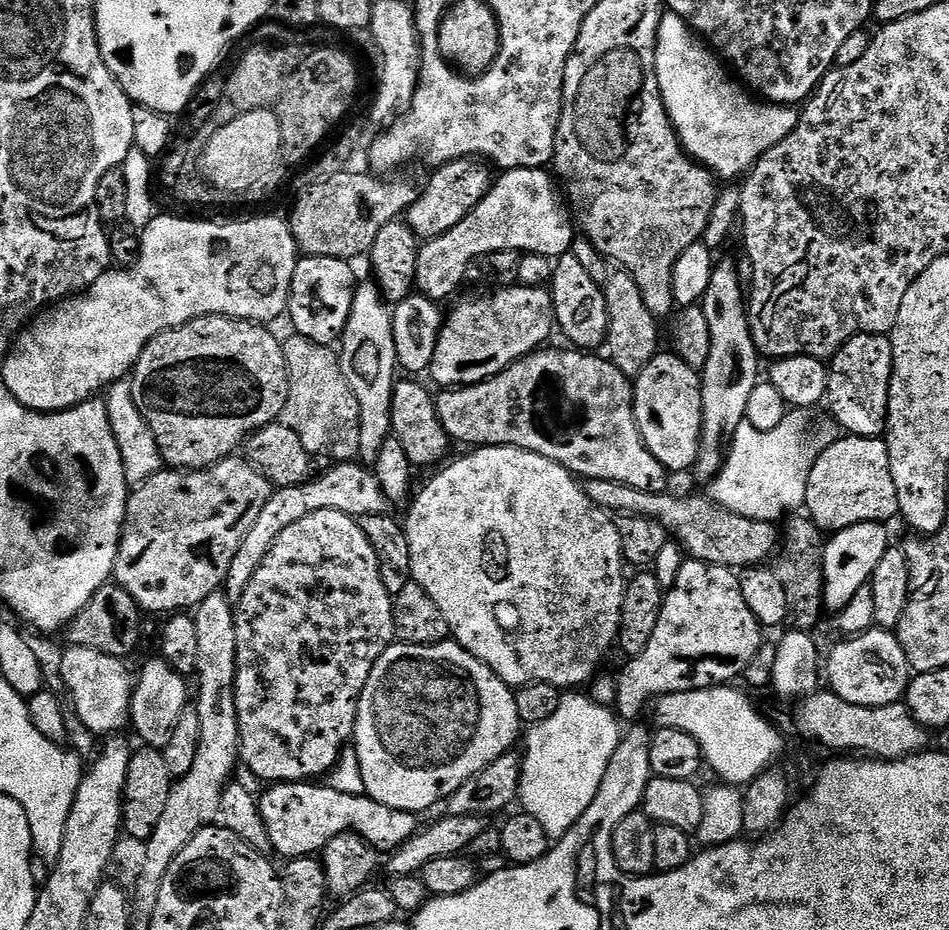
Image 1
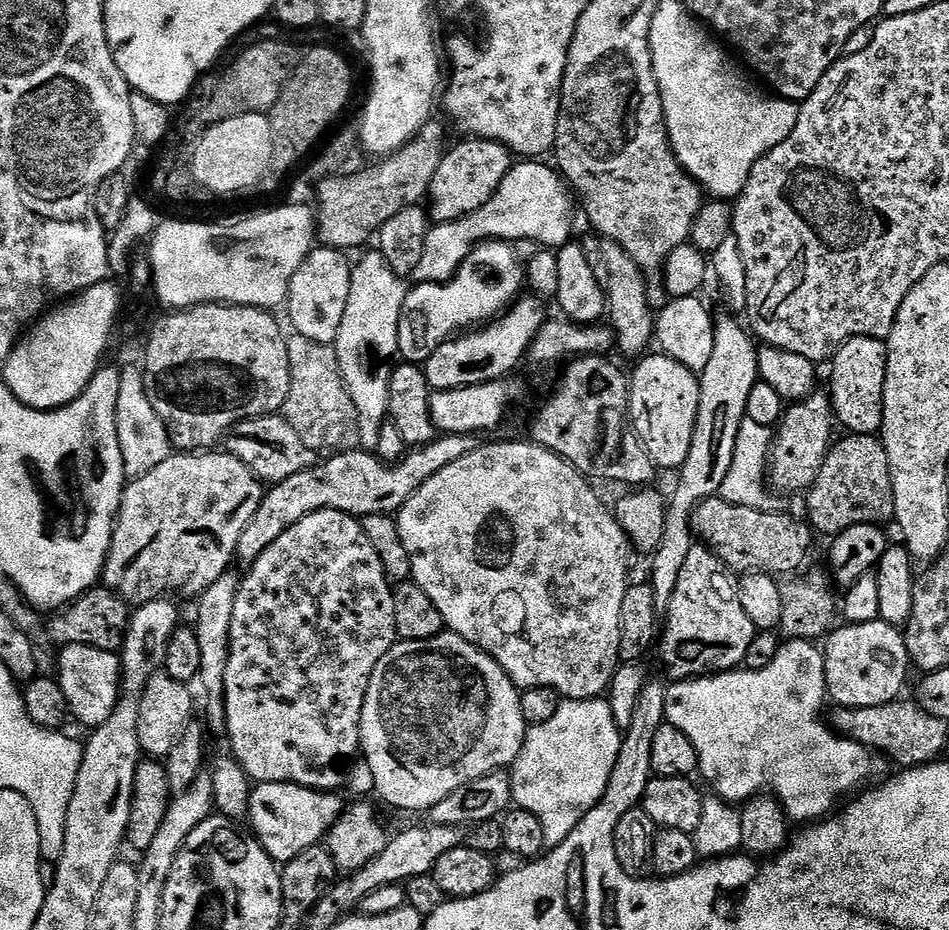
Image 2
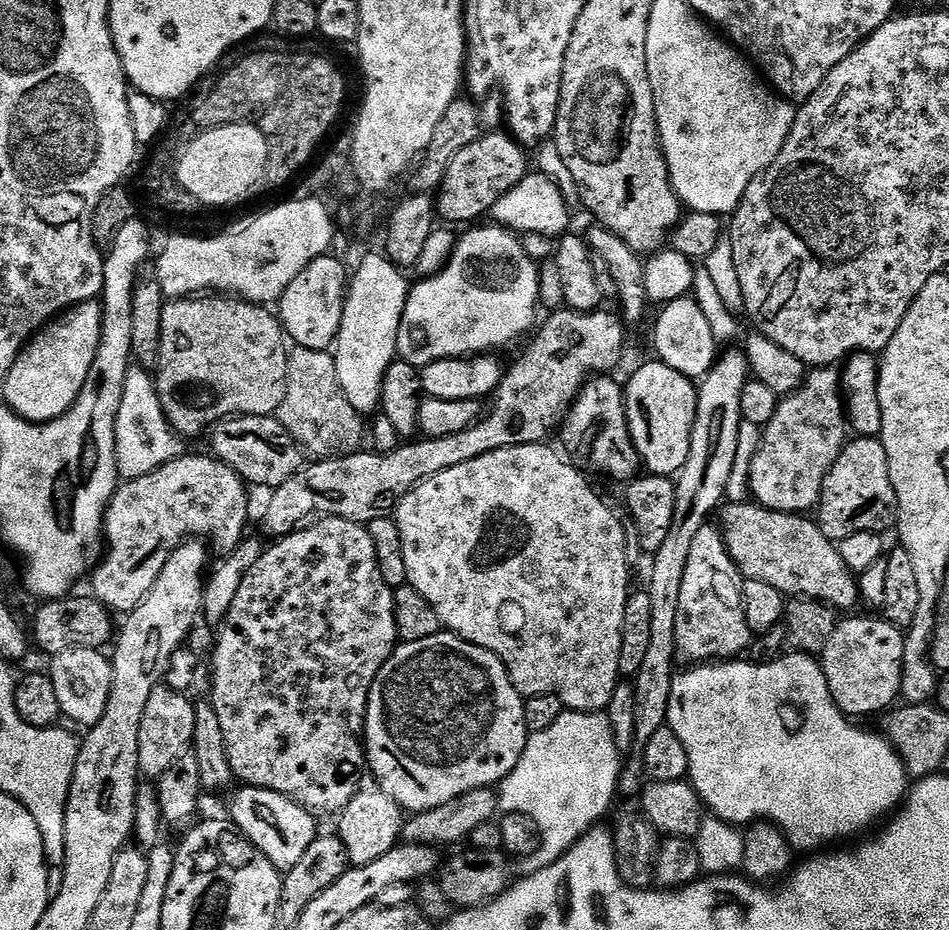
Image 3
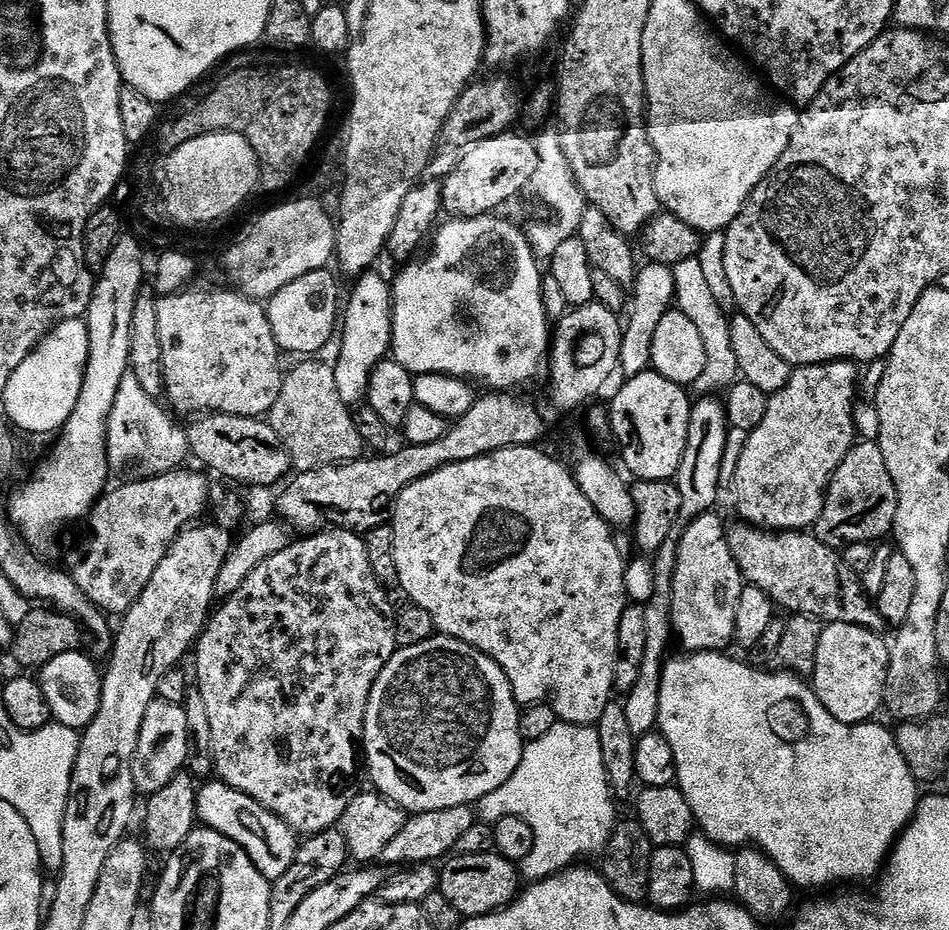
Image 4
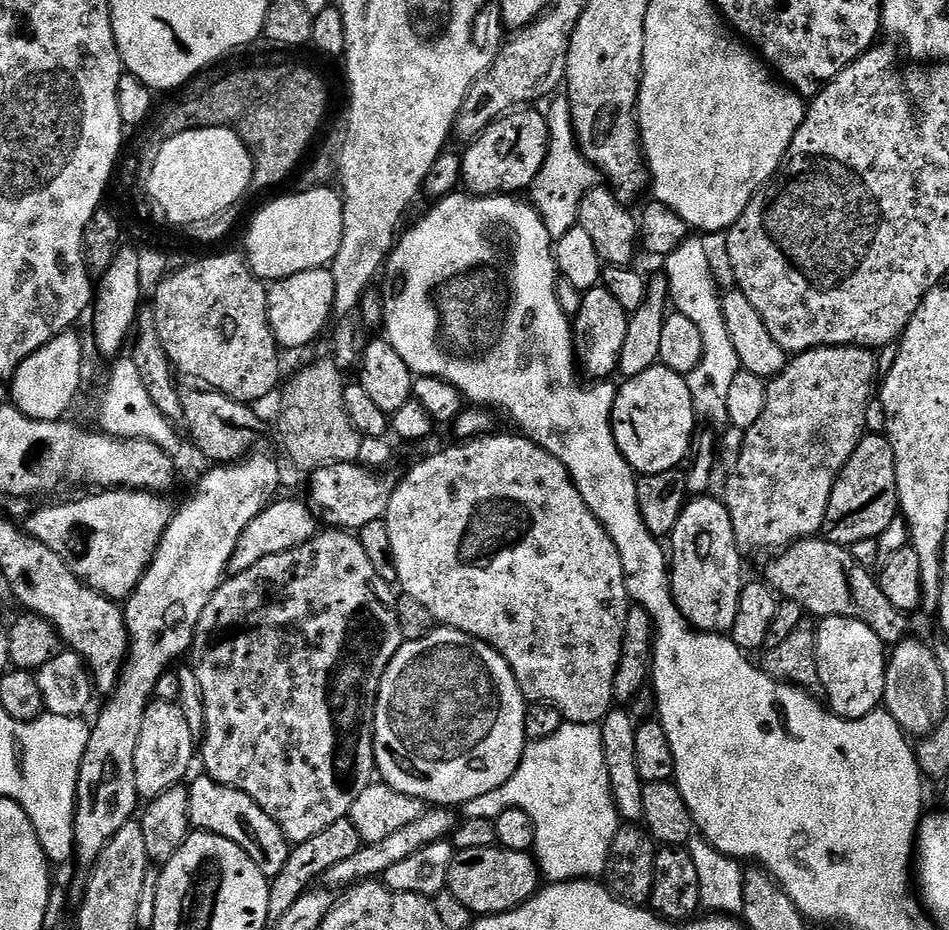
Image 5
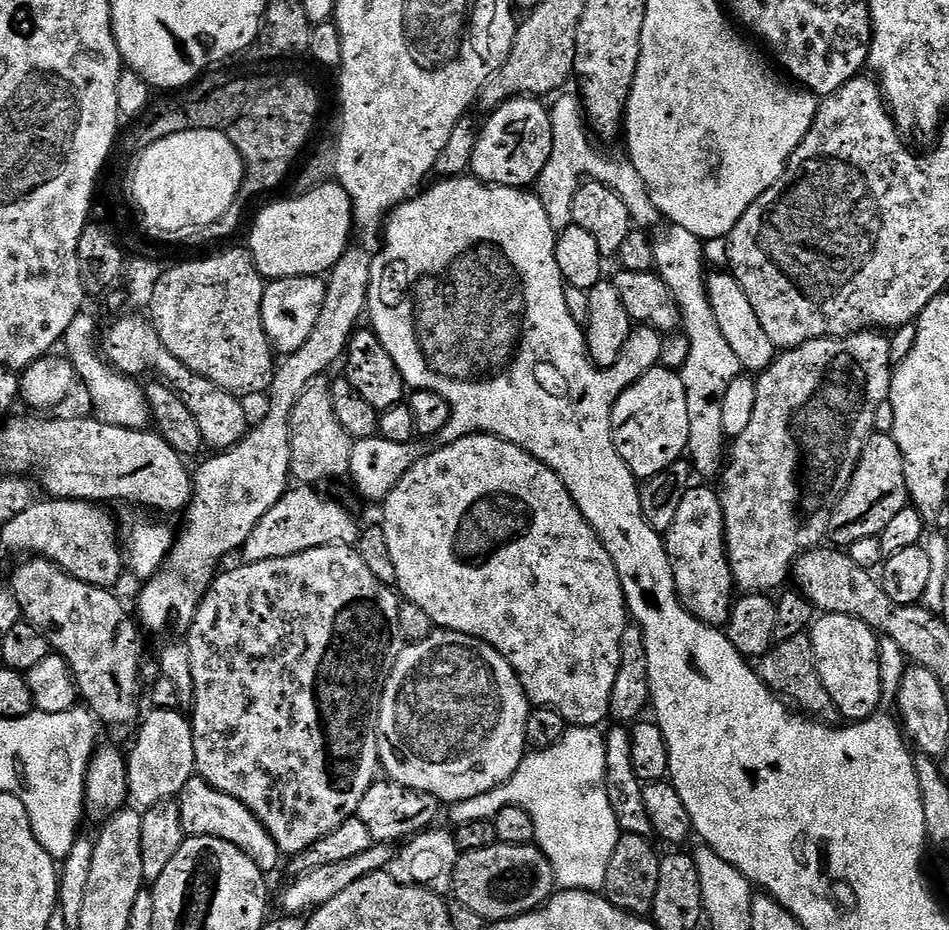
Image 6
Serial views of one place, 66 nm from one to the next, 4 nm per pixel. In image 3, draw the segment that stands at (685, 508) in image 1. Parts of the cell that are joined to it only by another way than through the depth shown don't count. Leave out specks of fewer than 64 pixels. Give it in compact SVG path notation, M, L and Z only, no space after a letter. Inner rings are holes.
M728 502L719 509L724 546L744 580L766 582L788 598L816 600L833 609L854 604L858 584L840 557L840 549L822 534L815 519L795 512L771 512L755 502Z

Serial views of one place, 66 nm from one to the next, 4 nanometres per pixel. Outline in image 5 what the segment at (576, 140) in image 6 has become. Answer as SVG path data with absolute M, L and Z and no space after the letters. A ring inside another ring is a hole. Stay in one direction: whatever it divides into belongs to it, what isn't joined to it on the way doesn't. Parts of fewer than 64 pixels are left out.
M557 95L552 102L553 104L546 108L548 153L542 170L538 170L532 183L530 203L542 218L546 230L551 236L558 238L562 234L566 234L566 230L577 227L580 197L585 196L591 188L597 187L601 183L602 177L595 164L580 155L580 148L576 144L576 135L572 129L572 115L567 95Z

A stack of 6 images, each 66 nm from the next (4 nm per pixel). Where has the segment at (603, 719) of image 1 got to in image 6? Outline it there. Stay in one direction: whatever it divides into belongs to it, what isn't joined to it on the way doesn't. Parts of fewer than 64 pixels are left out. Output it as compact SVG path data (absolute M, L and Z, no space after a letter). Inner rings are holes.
M569 727L554 746L532 750L505 784L478 798L451 805L446 816L459 826L466 822L495 820L498 810L518 806L534 818L535 843L554 870L557 889L599 893L606 882L606 866L621 838L610 798L606 794L606 742L599 727Z

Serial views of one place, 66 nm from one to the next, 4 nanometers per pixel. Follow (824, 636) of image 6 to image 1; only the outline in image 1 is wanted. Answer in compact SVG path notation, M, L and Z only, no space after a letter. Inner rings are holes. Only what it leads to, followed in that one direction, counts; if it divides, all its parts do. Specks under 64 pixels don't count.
M873 627L870 632L844 638L839 642L841 644L826 656L826 684L828 680L827 687L836 692L838 698L852 702L854 706L886 706L897 703L908 691L910 669L906 662L906 654L902 654L902 646L898 642L895 631Z

